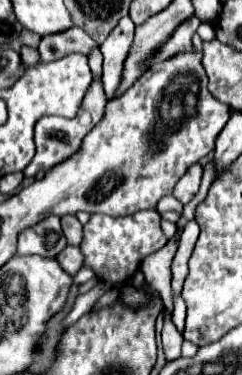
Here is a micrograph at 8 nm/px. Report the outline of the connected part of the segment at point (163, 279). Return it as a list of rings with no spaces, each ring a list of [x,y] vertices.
[[[170,240],[160,252],[148,256],[142,264],[140,264],[140,270],[144,274],[144,280],[162,296],[164,300],[164,306],[172,312],[172,288],[170,288],[170,280],[172,280],[172,270],[170,270],[170,264],[172,264],[172,258],[174,258],[174,252],[176,252],[178,244],[174,240]]]

